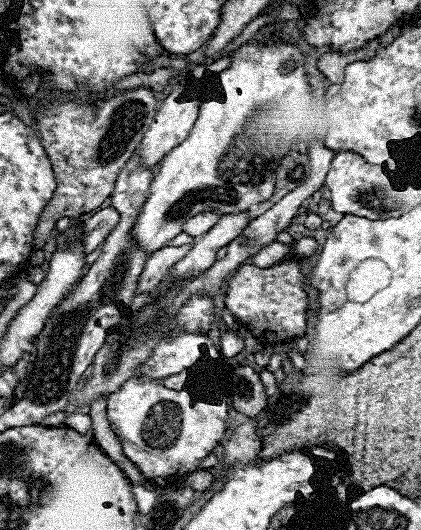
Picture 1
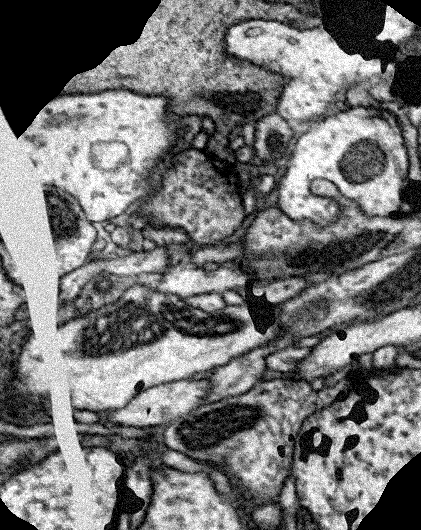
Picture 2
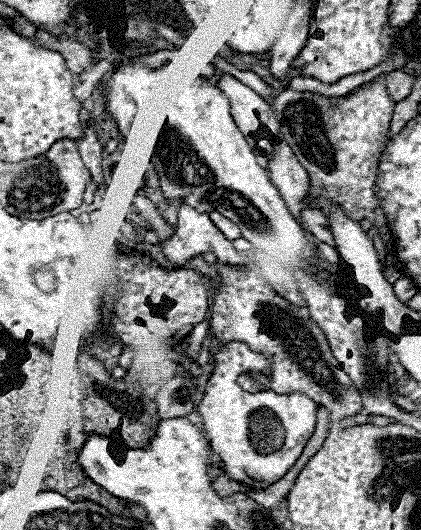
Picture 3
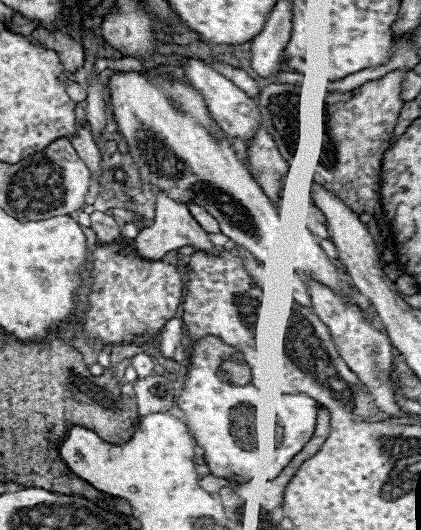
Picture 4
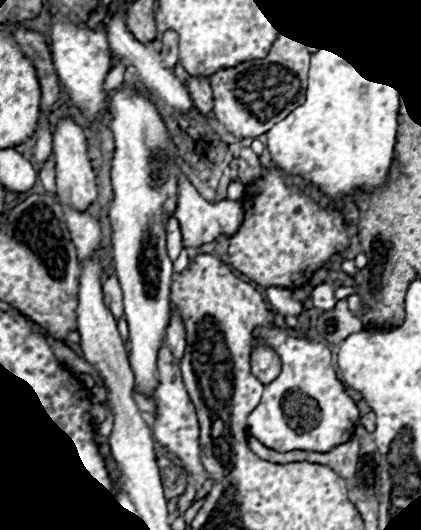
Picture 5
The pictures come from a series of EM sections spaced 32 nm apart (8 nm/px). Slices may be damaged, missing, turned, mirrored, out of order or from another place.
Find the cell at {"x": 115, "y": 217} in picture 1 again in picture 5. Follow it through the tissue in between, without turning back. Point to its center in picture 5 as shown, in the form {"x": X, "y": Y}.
{"x": 113, "y": 297}

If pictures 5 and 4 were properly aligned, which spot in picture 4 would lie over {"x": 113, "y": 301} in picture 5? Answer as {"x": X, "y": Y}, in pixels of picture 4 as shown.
{"x": 313, "y": 220}

